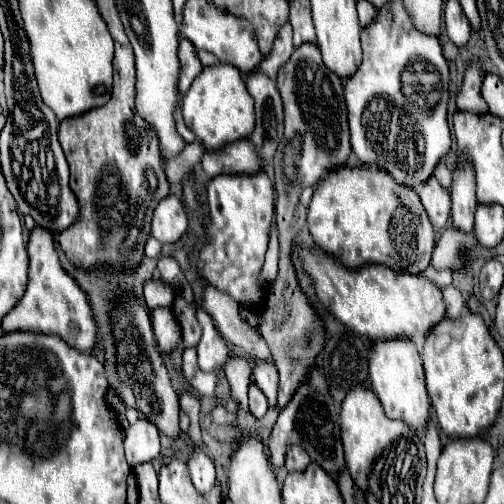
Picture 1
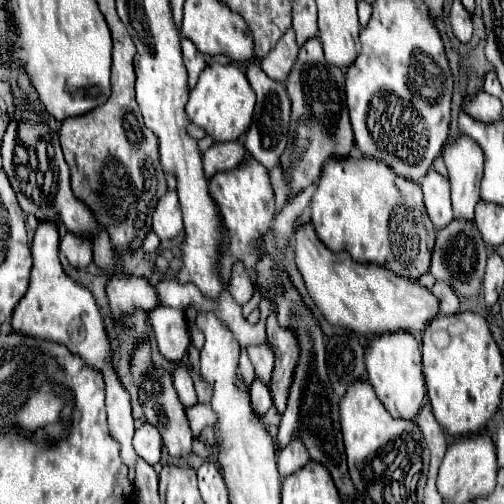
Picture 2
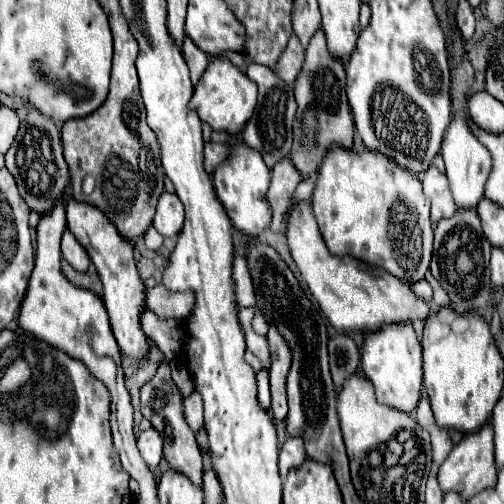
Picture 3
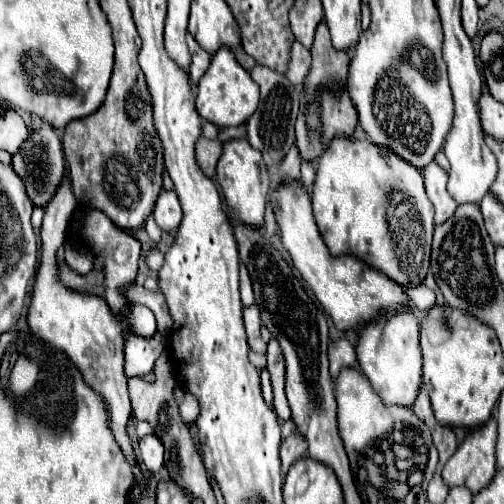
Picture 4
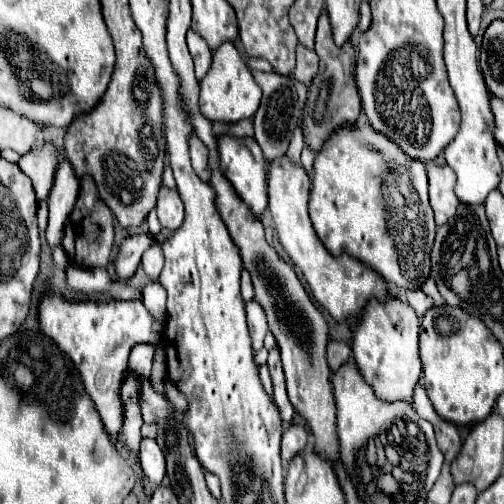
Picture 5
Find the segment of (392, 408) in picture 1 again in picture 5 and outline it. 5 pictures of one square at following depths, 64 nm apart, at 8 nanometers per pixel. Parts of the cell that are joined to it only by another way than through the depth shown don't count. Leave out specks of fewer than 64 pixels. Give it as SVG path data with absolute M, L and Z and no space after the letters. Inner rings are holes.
M390 296L388 302L378 302L378 300L368 302L364 316L354 332L352 356L364 380L374 388L380 400L412 402L414 388L422 372L420 354L418 354L418 332L420 332L420 322L416 312L400 298Z

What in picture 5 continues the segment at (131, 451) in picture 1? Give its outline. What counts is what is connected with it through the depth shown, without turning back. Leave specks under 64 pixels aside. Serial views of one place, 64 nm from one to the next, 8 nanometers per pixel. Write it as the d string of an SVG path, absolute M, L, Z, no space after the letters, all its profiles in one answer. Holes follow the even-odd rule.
M144 438L140 442L140 464L142 464L142 470L146 472L146 478L152 484L162 482L162 478L166 476L166 460L164 460L164 452L156 444L156 440Z

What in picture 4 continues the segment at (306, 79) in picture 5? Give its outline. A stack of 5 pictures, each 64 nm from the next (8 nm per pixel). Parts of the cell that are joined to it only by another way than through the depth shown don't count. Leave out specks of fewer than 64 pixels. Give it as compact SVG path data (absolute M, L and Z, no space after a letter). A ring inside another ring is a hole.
M294 40L288 68L284 72L284 76L292 82L292 86L300 86L304 82L304 76L308 74L308 64L310 64L310 50L304 48L298 40Z

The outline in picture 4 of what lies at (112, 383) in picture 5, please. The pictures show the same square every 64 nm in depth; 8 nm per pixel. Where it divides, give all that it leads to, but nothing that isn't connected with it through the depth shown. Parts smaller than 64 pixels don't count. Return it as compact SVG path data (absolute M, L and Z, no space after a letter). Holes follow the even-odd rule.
M64 178L56 196L44 208L44 220L40 226L42 254L40 254L40 264L38 264L36 278L34 278L34 288L32 288L26 322L34 334L38 334L42 340L50 342L54 348L62 350L64 354L68 354L68 358L80 368L86 382L92 388L96 388L100 392L100 396L106 400L106 408L110 414L110 422L108 422L110 430L126 458L126 464L132 470L134 480L144 488L146 478L138 466L138 458L134 454L134 446L128 436L128 420L132 416L132 406L130 406L130 396L128 396L128 378L124 374L124 332L132 330L138 336L152 338L158 332L156 318L150 308L138 306L138 304L132 304L128 308L128 312L124 314L124 318L114 318L104 298L68 290L60 282L56 252L62 246L62 242L66 240L70 216L72 216L76 204L78 202L70 190L70 180Z

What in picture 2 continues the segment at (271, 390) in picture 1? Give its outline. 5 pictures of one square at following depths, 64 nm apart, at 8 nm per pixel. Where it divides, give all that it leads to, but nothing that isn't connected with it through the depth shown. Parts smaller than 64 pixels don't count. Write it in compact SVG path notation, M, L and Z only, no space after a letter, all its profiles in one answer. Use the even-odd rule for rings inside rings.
M252 346L252 348L248 348L248 356L252 360L256 378L262 380L270 388L272 370L274 370L274 356L272 356L270 346Z

